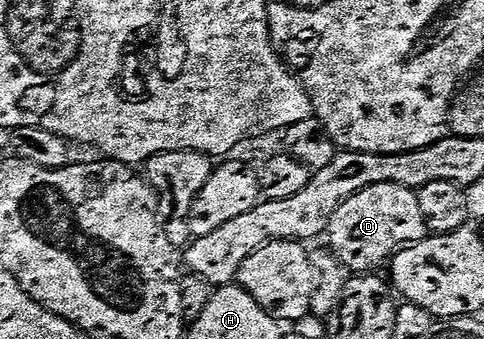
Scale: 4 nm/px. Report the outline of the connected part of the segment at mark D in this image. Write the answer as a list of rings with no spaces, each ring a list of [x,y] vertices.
[[[375,184],[366,186],[360,192],[355,192],[346,202],[338,206],[334,218],[328,223],[326,240],[332,243],[336,256],[349,268],[352,274],[376,274],[380,267],[387,265],[401,250],[419,244],[429,235],[427,224],[424,223],[424,214],[420,205],[420,197],[413,189],[397,184]]]

